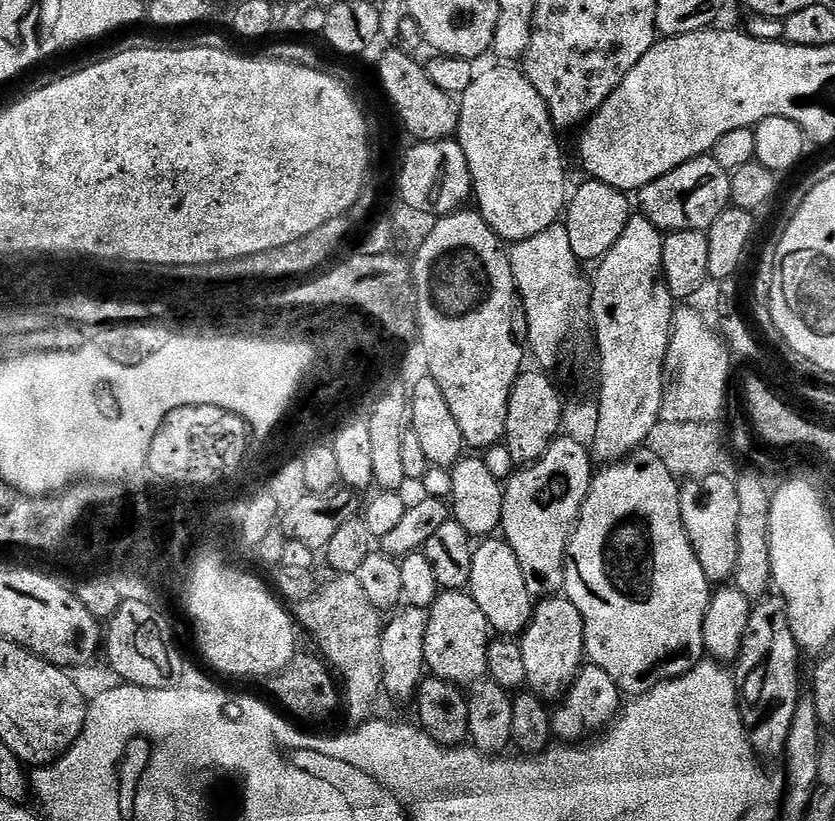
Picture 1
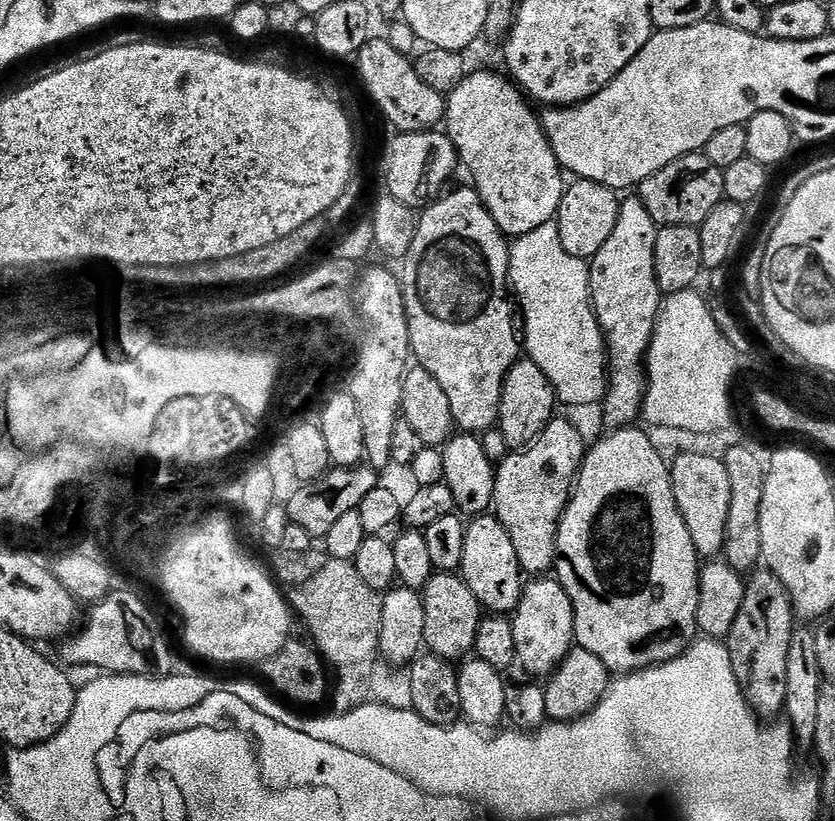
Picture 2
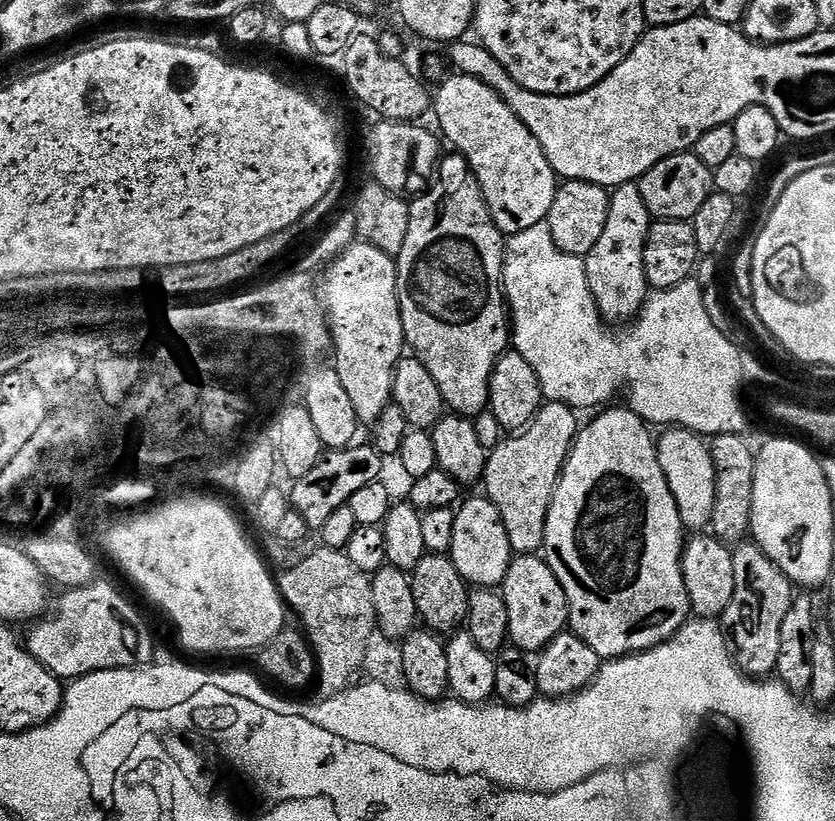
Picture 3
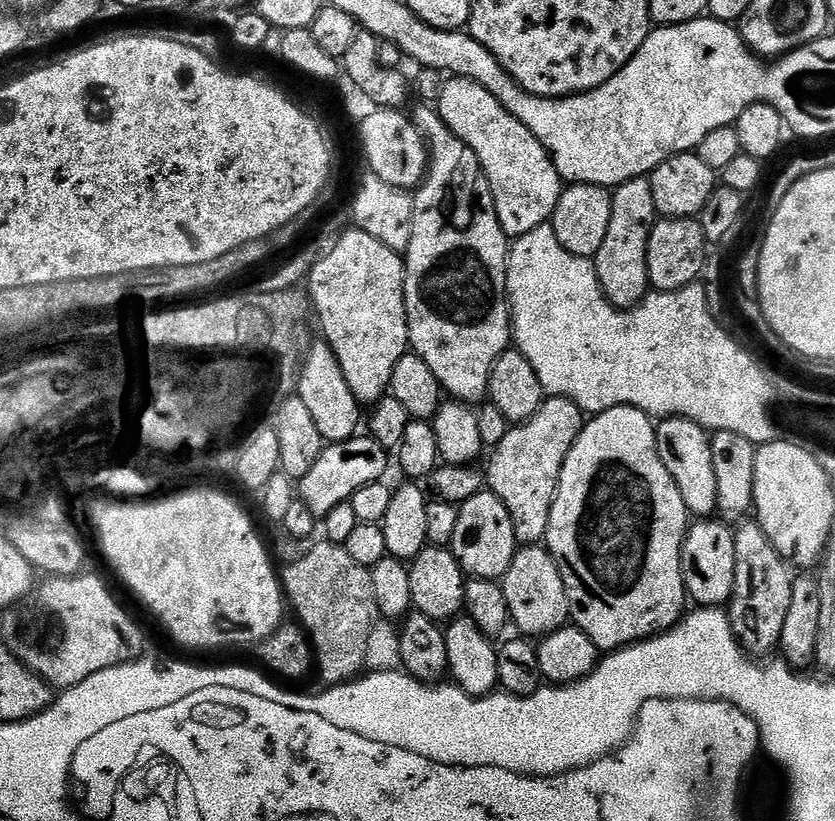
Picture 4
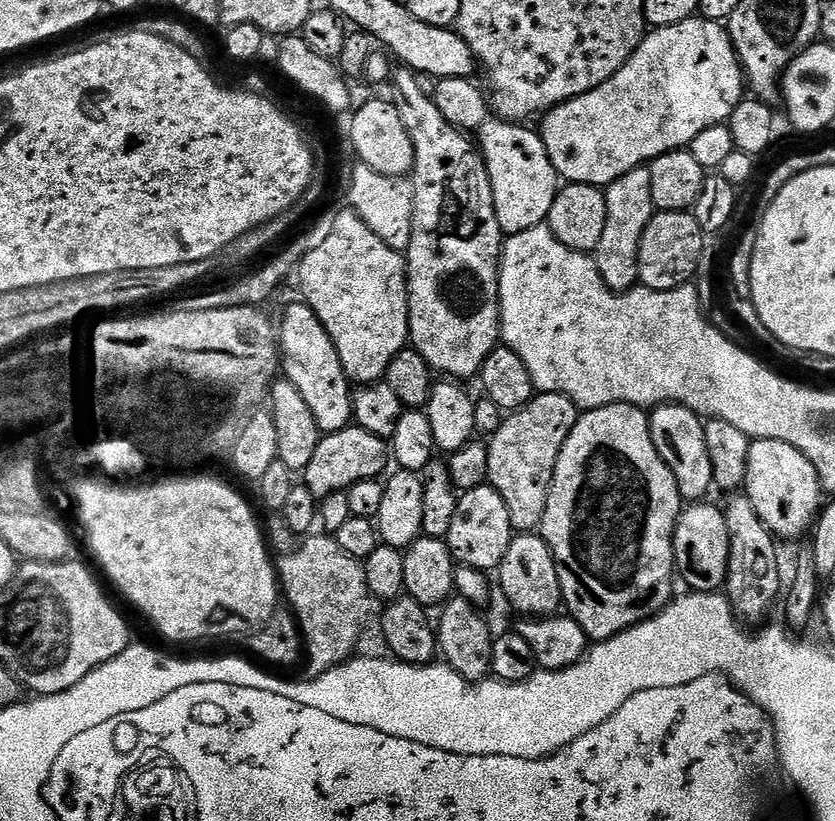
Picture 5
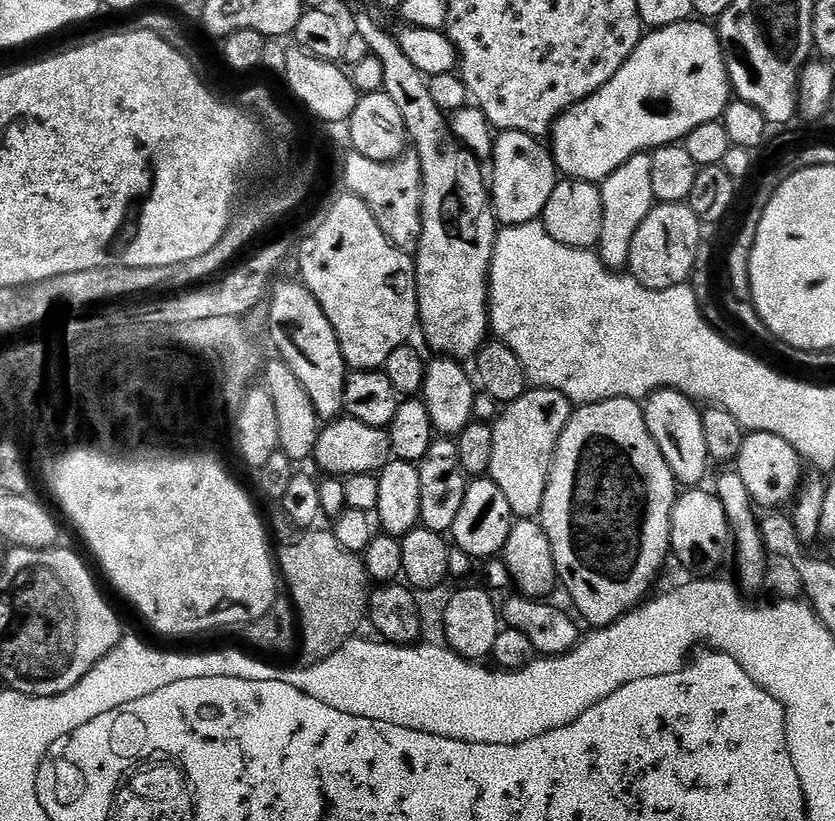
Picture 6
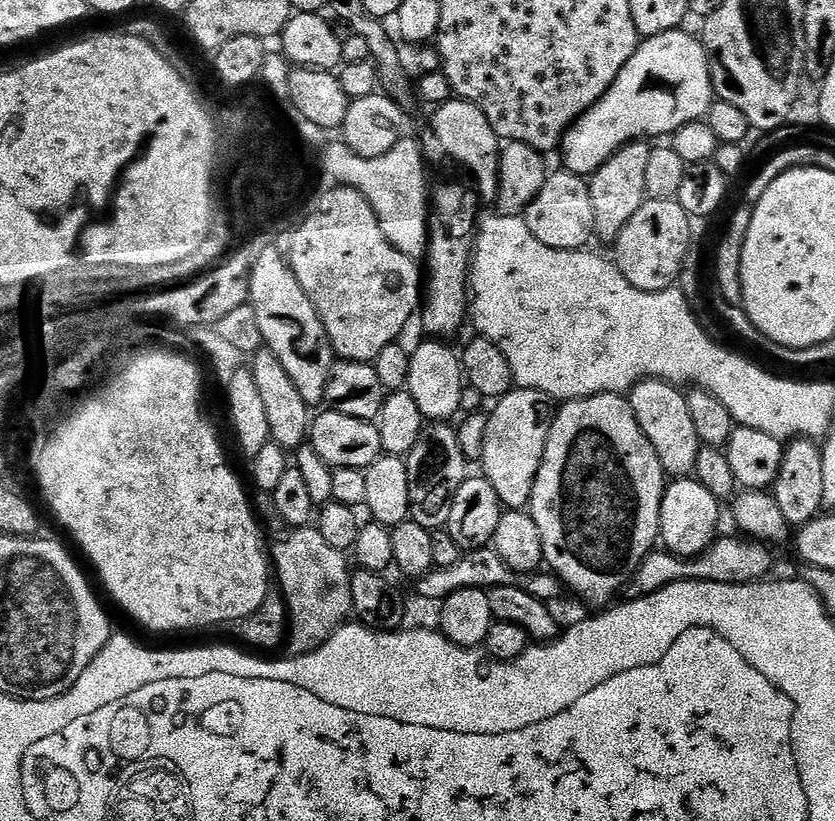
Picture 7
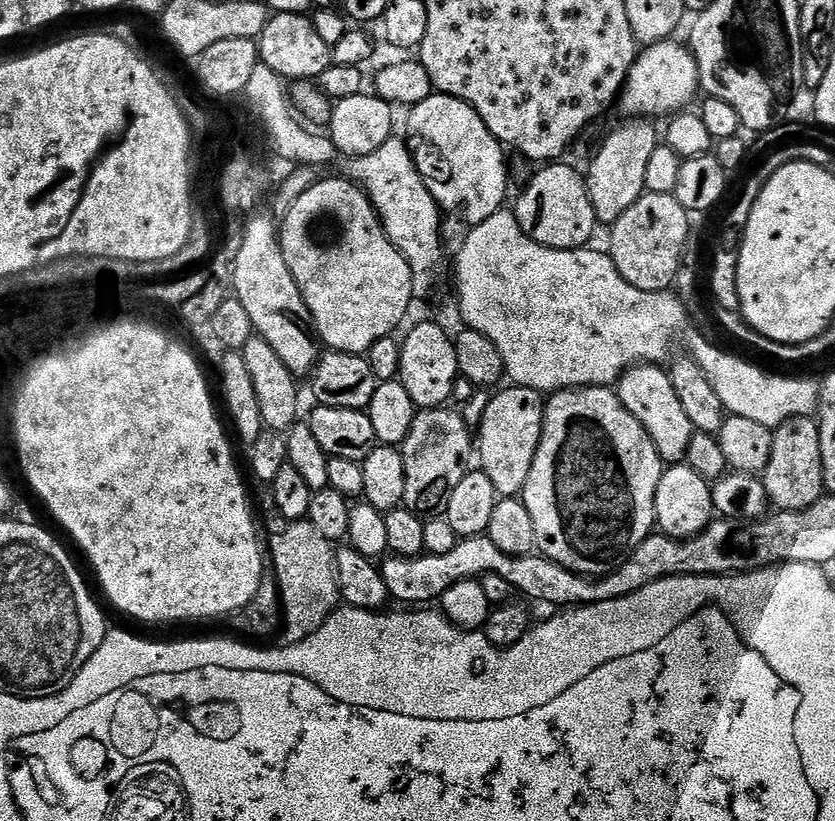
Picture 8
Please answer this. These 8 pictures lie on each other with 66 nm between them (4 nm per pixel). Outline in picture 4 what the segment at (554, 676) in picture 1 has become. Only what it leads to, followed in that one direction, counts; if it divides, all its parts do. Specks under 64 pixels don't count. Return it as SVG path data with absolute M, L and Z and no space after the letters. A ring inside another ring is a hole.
M525 545L519 547L500 585L508 608L511 623L516 624L521 635L528 638L539 638L559 633L570 617L564 613L568 605L565 583L557 568L557 564L541 545Z

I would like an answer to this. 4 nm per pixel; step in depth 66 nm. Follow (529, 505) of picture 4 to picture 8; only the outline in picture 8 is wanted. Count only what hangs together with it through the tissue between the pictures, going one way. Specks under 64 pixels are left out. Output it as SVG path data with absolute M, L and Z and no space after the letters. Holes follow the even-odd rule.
M501 387L493 395L486 414L482 414L478 429L478 468L494 482L497 497L516 498L523 493L526 478L530 478L530 466L534 466L534 454L538 454L546 400L529 388L507 387Z

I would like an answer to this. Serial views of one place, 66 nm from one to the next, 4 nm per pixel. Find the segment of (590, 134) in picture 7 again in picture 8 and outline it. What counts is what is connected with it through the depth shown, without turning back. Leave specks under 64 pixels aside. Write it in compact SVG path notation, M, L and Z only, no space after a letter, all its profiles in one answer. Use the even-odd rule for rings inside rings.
M669 38L657 44L647 45L637 55L634 66L630 70L628 80L618 97L618 108L628 118L656 118L675 114L687 109L701 91L700 71L696 56L691 47L679 44L679 39Z

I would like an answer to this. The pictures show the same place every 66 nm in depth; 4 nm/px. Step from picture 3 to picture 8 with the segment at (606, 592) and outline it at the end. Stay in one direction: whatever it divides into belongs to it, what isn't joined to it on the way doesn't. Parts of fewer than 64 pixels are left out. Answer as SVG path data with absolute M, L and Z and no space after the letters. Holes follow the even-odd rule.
M611 387L606 388L565 388L563 392L553 392L547 397L544 405L544 425L542 426L542 438L538 446L538 454L534 454L534 466L530 466L530 478L526 478L526 486L522 493L522 501L533 519L534 534L539 555L558 562L562 567L568 568L578 575L588 577L605 577L613 566L619 565L628 559L632 552L640 546L644 539L654 532L656 528L656 507L654 506L654 494L658 494L658 482L662 478L665 461L660 459L658 450L646 434L642 422L622 406L615 391Z

